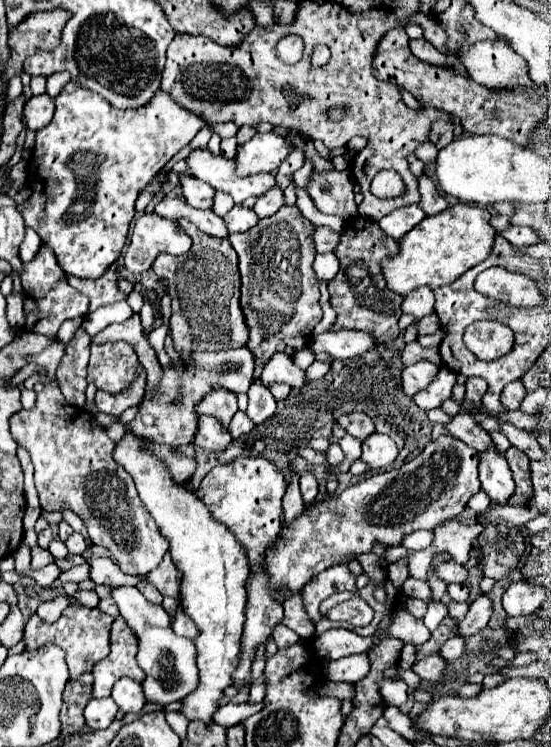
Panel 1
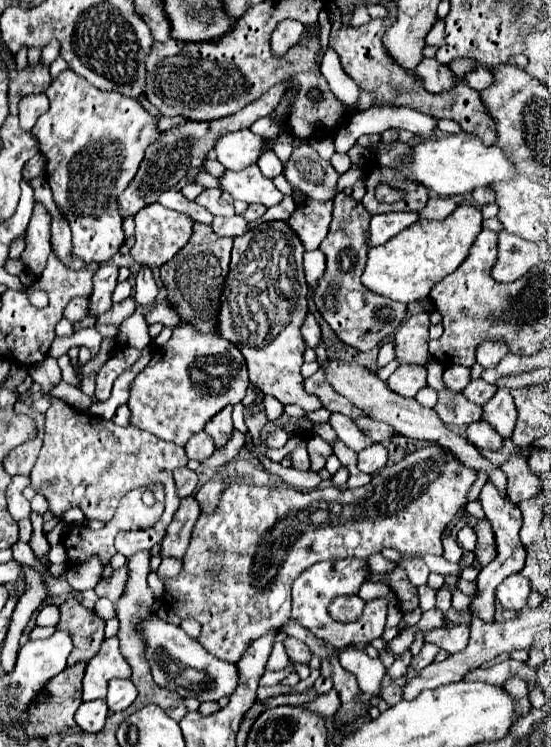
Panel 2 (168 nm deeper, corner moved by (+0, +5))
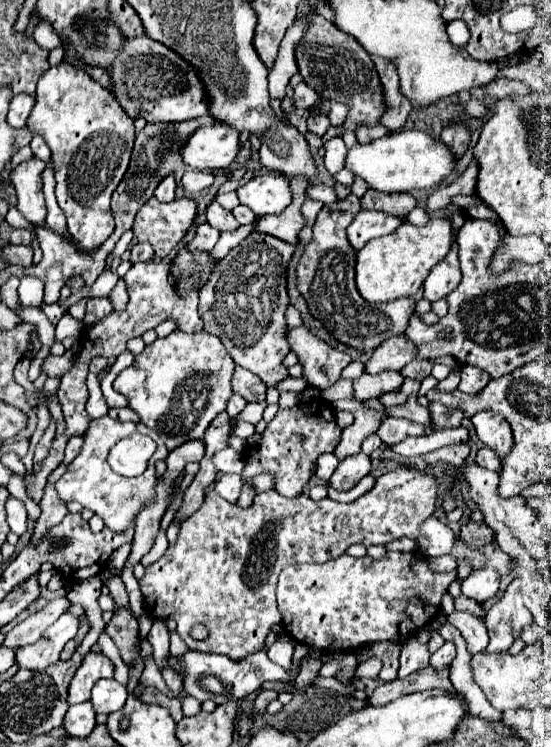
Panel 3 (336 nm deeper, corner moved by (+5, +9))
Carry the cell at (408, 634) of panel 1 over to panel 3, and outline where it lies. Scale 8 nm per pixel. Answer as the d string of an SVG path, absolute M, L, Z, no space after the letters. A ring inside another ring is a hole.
M446 642L440 650L436 650L436 652L430 656L430 662L428 662L428 664L430 664L434 670L450 668L450 664L452 664L452 660L454 660L454 654L456 654L454 644L452 644L452 642Z

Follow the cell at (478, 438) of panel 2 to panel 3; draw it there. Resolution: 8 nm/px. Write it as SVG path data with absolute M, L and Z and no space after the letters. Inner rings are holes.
M484 446L482 450L478 450L478 456L476 456L476 464L482 466L482 468L488 468L488 470L498 470L500 462L498 462L498 456L488 448Z

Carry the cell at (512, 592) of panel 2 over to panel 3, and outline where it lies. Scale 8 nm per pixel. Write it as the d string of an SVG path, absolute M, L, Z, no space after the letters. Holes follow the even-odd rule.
M482 568L482 570L472 570L472 574L468 578L464 578L460 582L462 586L462 594L466 598L476 600L478 604L482 604L484 600L496 596L498 586L500 586L500 576L496 574L494 568Z

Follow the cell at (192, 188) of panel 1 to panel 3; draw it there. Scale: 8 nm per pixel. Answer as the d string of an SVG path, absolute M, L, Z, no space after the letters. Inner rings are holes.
M212 202L206 210L206 218L208 218L208 224L214 226L216 230L220 232L226 232L226 230L236 230L240 224L236 222L236 218L232 216L230 210L224 210L218 202Z

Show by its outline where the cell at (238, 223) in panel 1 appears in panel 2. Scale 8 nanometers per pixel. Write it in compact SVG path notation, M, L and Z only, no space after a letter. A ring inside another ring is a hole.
M217 216L211 224L213 232L219 234L219 236L239 236L239 234L245 234L249 230L249 224L245 222L243 216L231 216L231 218L223 218L223 216Z

